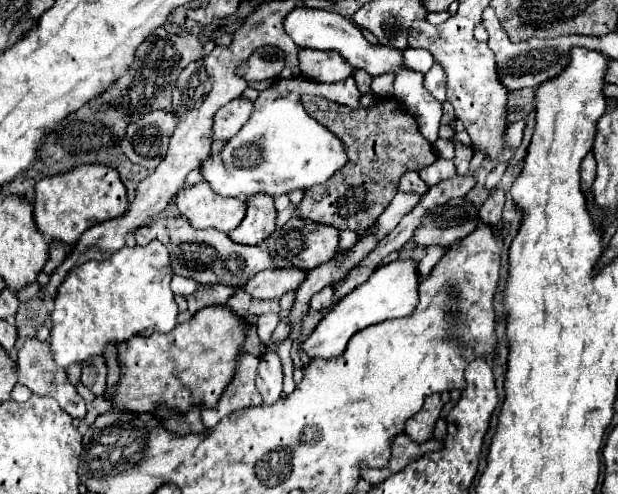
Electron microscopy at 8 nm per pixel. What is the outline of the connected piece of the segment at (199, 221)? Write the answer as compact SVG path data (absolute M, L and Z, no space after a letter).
M206 181L182 189L176 195L176 205L194 229L212 227L228 233L238 227L246 215L246 203L242 199L222 197L210 191Z

